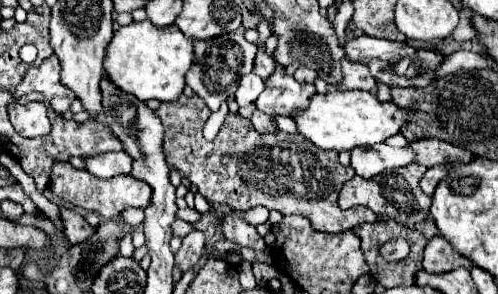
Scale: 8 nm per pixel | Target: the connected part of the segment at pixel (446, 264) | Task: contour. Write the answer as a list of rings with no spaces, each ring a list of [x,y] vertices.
[[[441,235],[429,239],[425,247],[425,255],[423,255],[423,269],[429,273],[445,273],[457,267],[471,269],[473,263],[467,257],[457,255],[447,243],[447,239],[443,239]]]

